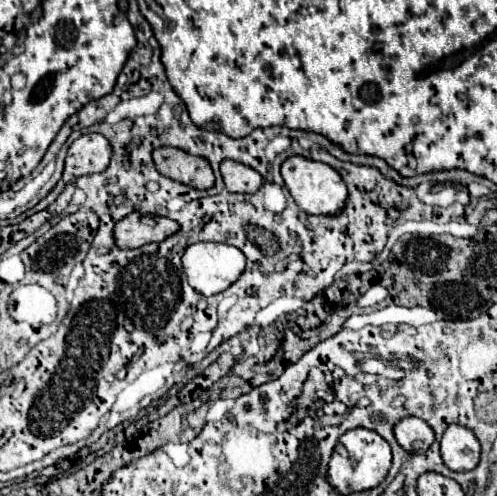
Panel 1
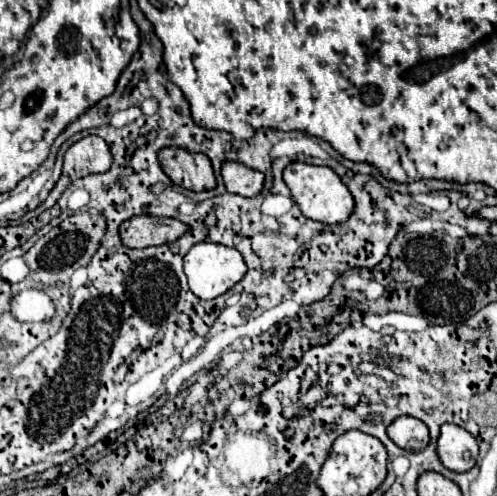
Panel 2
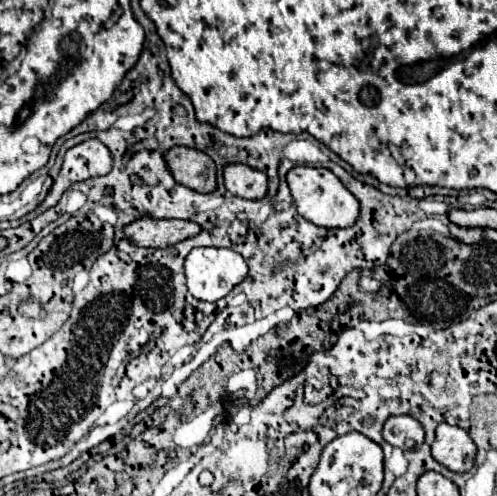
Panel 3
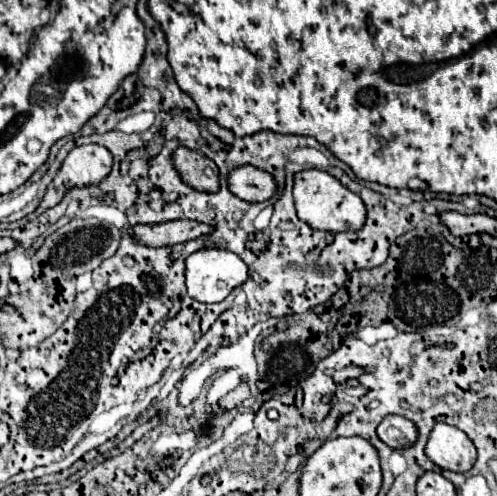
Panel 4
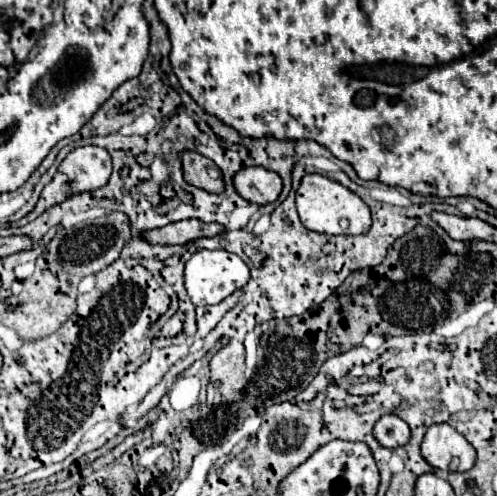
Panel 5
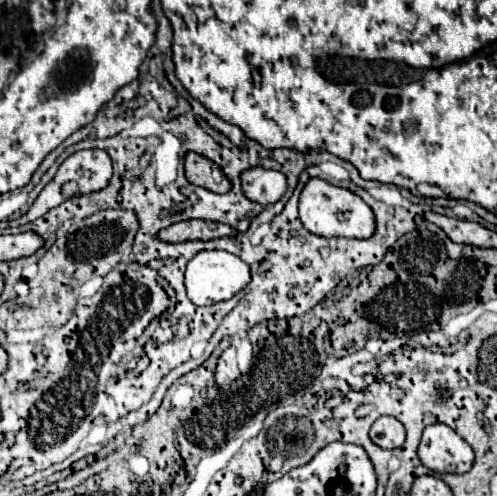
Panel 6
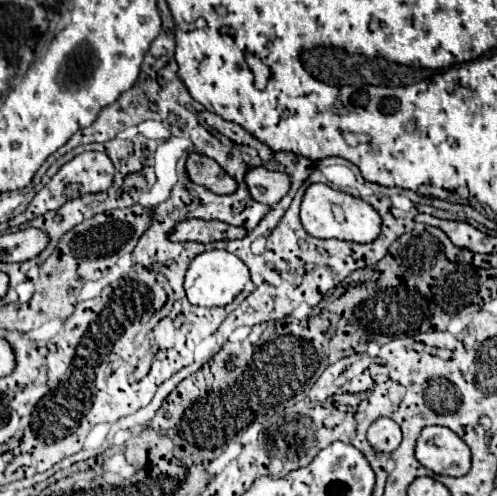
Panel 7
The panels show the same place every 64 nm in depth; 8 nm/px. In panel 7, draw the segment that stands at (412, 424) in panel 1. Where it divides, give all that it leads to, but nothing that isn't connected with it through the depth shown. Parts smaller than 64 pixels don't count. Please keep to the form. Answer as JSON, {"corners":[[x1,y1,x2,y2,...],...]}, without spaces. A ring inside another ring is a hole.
{"corners":[[378,418,368,428,366,440,378,452,394,452,400,446,402,432,400,432,400,426,394,420,390,420,390,418]]}

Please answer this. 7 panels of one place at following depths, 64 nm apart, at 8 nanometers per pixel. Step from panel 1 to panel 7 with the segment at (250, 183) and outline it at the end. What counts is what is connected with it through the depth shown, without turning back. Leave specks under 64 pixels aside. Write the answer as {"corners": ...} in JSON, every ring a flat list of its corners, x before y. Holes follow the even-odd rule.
{"corners":[[252,168,246,176,246,184,256,202,274,206,288,194,290,176,284,172,270,172,266,168]]}

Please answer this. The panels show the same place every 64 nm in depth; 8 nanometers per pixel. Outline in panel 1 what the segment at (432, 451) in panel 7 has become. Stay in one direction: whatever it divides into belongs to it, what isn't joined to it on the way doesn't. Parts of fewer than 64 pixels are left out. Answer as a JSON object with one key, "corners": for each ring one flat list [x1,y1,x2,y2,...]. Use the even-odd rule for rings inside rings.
{"corners":[[450,424,440,440,440,454,444,464,454,472,474,470,480,462,480,442,472,430]]}

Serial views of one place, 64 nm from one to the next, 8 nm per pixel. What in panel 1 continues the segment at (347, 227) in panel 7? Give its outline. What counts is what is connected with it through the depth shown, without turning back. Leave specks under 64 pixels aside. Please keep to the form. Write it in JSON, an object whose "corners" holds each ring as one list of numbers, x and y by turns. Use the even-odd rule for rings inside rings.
{"corners":[[292,156,282,164,282,178,286,182,288,192,296,200,296,204,306,214,324,214,324,216,336,216,346,208,348,202,348,190,340,178,340,174,322,162,312,162,302,156]]}

